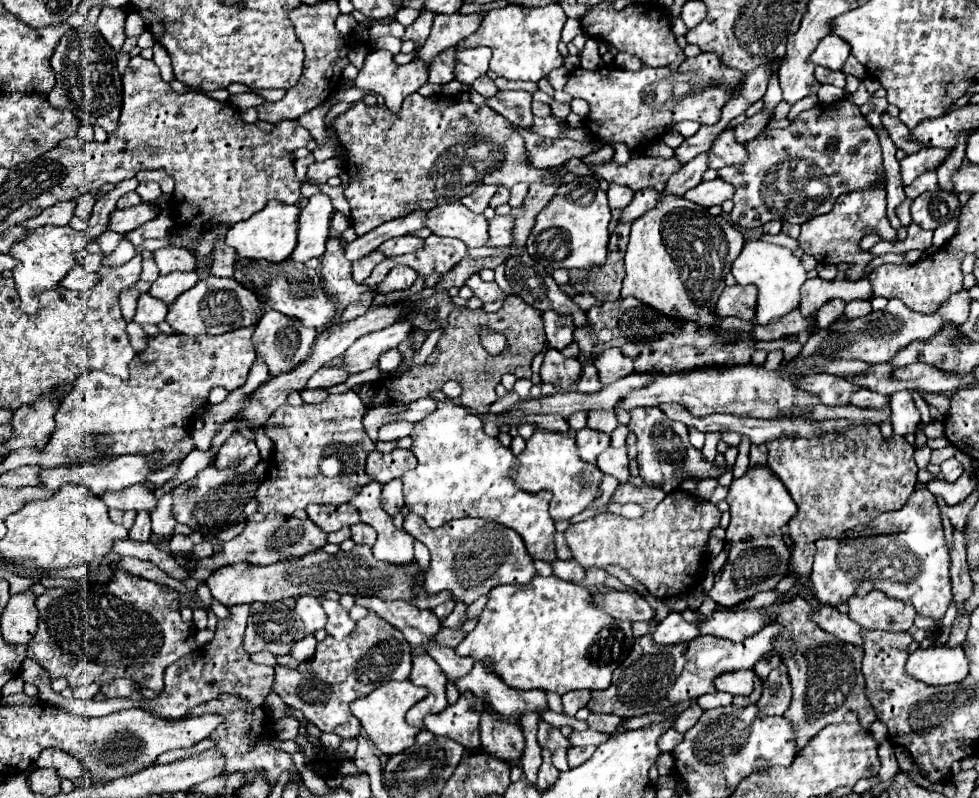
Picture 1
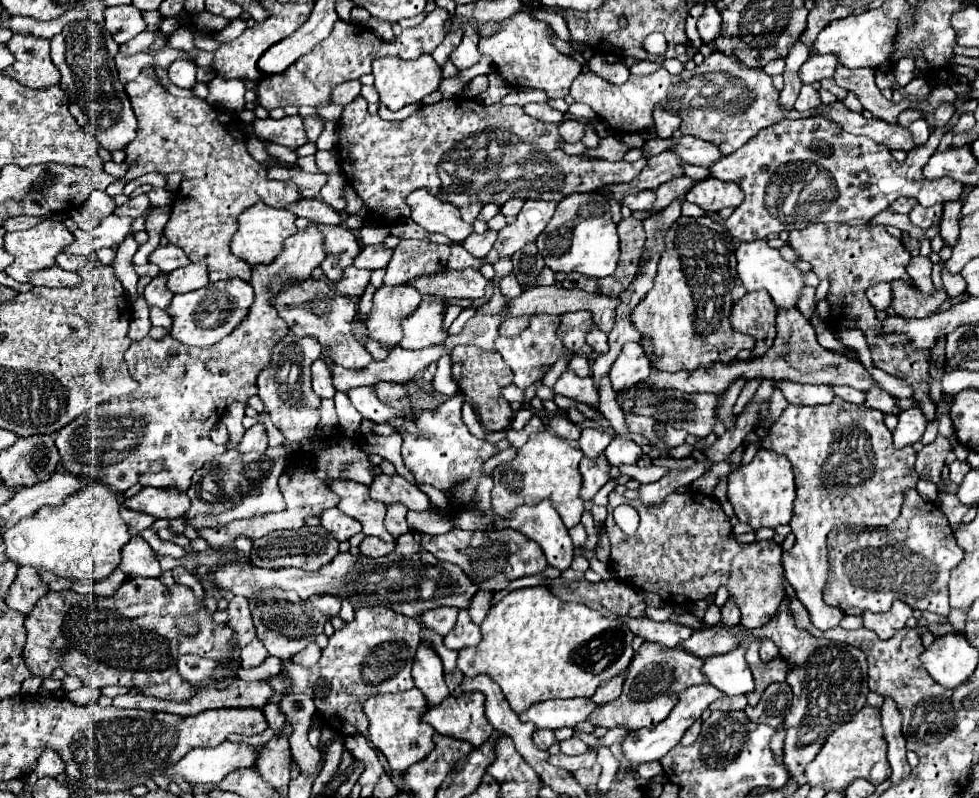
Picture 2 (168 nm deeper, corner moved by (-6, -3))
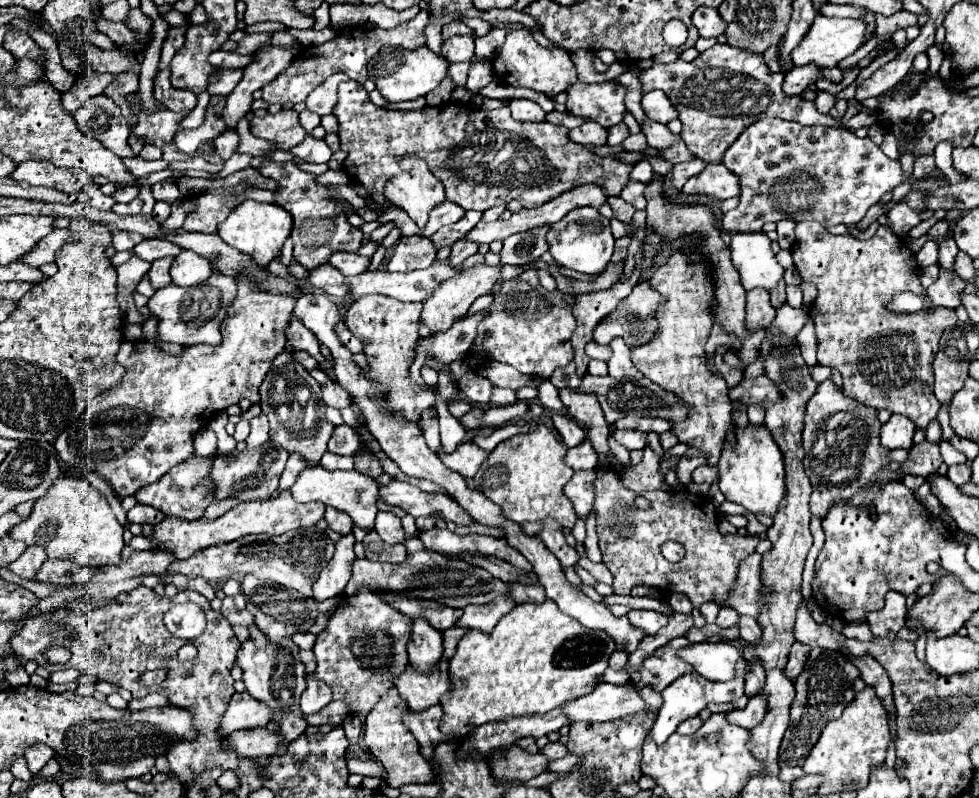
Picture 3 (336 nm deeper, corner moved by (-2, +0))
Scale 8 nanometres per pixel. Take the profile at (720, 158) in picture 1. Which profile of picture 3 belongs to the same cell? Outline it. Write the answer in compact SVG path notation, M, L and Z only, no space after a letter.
M646 118L640 126L640 130L644 132L644 136L648 138L648 144L656 150L666 150L670 148L670 144L674 144L674 140L678 138L676 134L672 134L664 124L658 124L650 118Z

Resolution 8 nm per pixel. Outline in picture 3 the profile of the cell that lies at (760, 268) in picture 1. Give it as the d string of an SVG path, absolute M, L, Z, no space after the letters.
M764 232L732 234L730 252L732 252L732 264L740 272L740 284L744 286L744 290L752 290L758 286L772 290L774 284L778 284L778 280L784 276L784 268L776 262L776 256L770 248L770 238Z

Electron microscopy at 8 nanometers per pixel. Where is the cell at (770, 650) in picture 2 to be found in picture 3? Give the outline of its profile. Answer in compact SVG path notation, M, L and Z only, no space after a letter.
M740 616L738 626L740 626L740 638L746 642L756 642L762 634L756 618L750 618L750 616Z

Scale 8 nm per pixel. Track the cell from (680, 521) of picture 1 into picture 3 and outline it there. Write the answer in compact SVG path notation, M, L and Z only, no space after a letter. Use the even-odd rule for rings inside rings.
M606 466L596 468L596 478L594 478L594 490L596 490L596 500L594 500L594 514L596 514L596 532L600 538L600 550L602 550L602 562L614 576L614 592L616 594L630 594L630 590L636 584L646 584L652 588L658 588L662 592L682 592L690 598L694 608L700 608L704 602L722 602L728 594L728 590L734 584L734 576L738 572L740 560L750 556L756 550L756 544L760 542L758 536L724 536L718 530L718 514L710 498L706 496L696 496L690 494L688 490L656 490L656 492L642 492L642 496L650 502L648 510L640 510L634 504L634 498L638 496L636 492L628 490L622 480L620 472L616 470L606 470ZM666 540L676 540L686 548L686 558L678 564L668 562L660 554L660 546Z

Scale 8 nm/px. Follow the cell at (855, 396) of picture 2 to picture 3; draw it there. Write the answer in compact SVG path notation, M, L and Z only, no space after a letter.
M816 364L814 368L810 368L810 374L812 374L812 378L820 384L820 382L824 382L826 378L830 378L830 380L834 380L838 386L842 386L842 376L838 374L838 370L834 370L834 368L828 368L828 366L820 366L820 364Z

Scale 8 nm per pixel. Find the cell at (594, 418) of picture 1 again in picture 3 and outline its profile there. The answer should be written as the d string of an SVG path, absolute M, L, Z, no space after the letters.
M584 440L580 446L568 448L564 462L572 470L594 470L598 464L598 454L594 452L592 444L588 440Z

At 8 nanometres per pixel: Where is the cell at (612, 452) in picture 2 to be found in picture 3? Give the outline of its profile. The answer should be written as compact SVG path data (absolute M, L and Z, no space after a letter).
M616 430L614 438L626 446L628 450L636 450L636 448L644 448L646 446L646 434L638 432L638 430Z

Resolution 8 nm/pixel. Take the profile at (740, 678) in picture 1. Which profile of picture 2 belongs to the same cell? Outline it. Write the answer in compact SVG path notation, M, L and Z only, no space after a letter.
M742 647L724 655L706 657L702 671L708 681L726 695L746 695L754 691L754 679L744 659Z

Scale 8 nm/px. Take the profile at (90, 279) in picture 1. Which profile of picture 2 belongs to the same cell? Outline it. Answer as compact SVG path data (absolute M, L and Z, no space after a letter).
M56 265L48 271L36 271L36 275L30 275L30 283L40 287L76 287L82 283L82 279L78 273L66 271Z

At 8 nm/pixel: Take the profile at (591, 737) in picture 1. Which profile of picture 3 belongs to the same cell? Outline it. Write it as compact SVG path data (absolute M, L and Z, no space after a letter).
M548 742L542 750L540 750L540 754L544 754L548 760L558 760L558 758L564 758L566 756L566 746L564 744L558 744L558 742Z

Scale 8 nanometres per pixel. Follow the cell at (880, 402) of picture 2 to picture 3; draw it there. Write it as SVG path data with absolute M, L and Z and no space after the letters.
M800 222L796 226L792 256L802 280L812 282L818 288L814 310L810 310L810 318L816 324L818 364L840 370L844 378L842 390L846 392L846 396L876 410L884 408L892 414L908 416L916 424L916 428L926 430L940 408L940 402L932 392L932 362L938 352L938 340L942 332L948 326L956 324L956 312L944 306L926 306L912 314L888 310L888 304L898 292L910 290L918 296L924 294L924 288L920 284L920 268L912 250L886 226L880 226L870 240L856 240L850 234L832 236L818 222Z

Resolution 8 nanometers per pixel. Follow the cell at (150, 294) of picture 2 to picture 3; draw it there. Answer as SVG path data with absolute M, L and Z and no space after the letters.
M166 256L166 258L160 258L160 260L152 262L152 268L150 268L148 276L150 276L150 282L156 290L170 284L170 266L172 266L172 262L174 262L172 256Z

